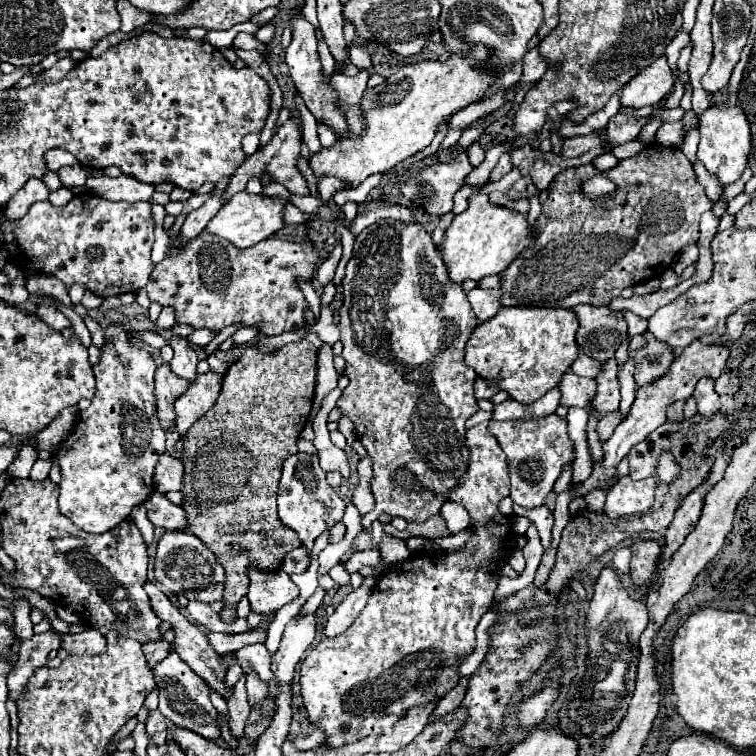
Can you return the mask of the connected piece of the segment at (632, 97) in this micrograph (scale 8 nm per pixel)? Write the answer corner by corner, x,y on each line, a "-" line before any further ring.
659,58
651,68
645,68
631,84
621,90
621,106
643,108
653,106
665,98
673,86
673,76
665,58

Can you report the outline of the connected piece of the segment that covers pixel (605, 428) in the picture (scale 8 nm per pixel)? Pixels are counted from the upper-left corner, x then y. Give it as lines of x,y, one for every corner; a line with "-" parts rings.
613,412
613,414
607,414
605,418
601,418
599,424
597,424
597,428
595,428
597,434
599,434
599,440
601,440
601,442
607,442
619,422
621,422
621,420
619,420
619,412

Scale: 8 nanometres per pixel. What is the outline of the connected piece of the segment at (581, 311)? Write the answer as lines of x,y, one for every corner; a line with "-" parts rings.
579,304
573,312
579,320
579,352
599,362
611,360
627,336
627,322
623,314
609,308
591,308
589,304

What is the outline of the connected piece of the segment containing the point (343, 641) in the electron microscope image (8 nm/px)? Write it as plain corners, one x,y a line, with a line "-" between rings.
479,424
467,430
467,448
471,452
469,472
463,476
463,484
451,492
449,500
465,506
471,514
471,542
459,552
445,552
437,556
415,554
403,564
385,568
369,596
367,606
361,610
353,626
339,636
323,638
301,664
299,682
303,704
307,708
309,720
327,734
327,748
351,744
365,736
391,732
393,724
405,714
409,706
429,702
435,696
445,696
459,678
459,662
451,666
451,658
463,660
475,650
475,628
481,616
493,604
493,594
497,588
497,570
491,570
491,566
503,564
503,546
511,538
511,524
497,508
497,504
509,496
509,470
505,452
499,448
487,424

